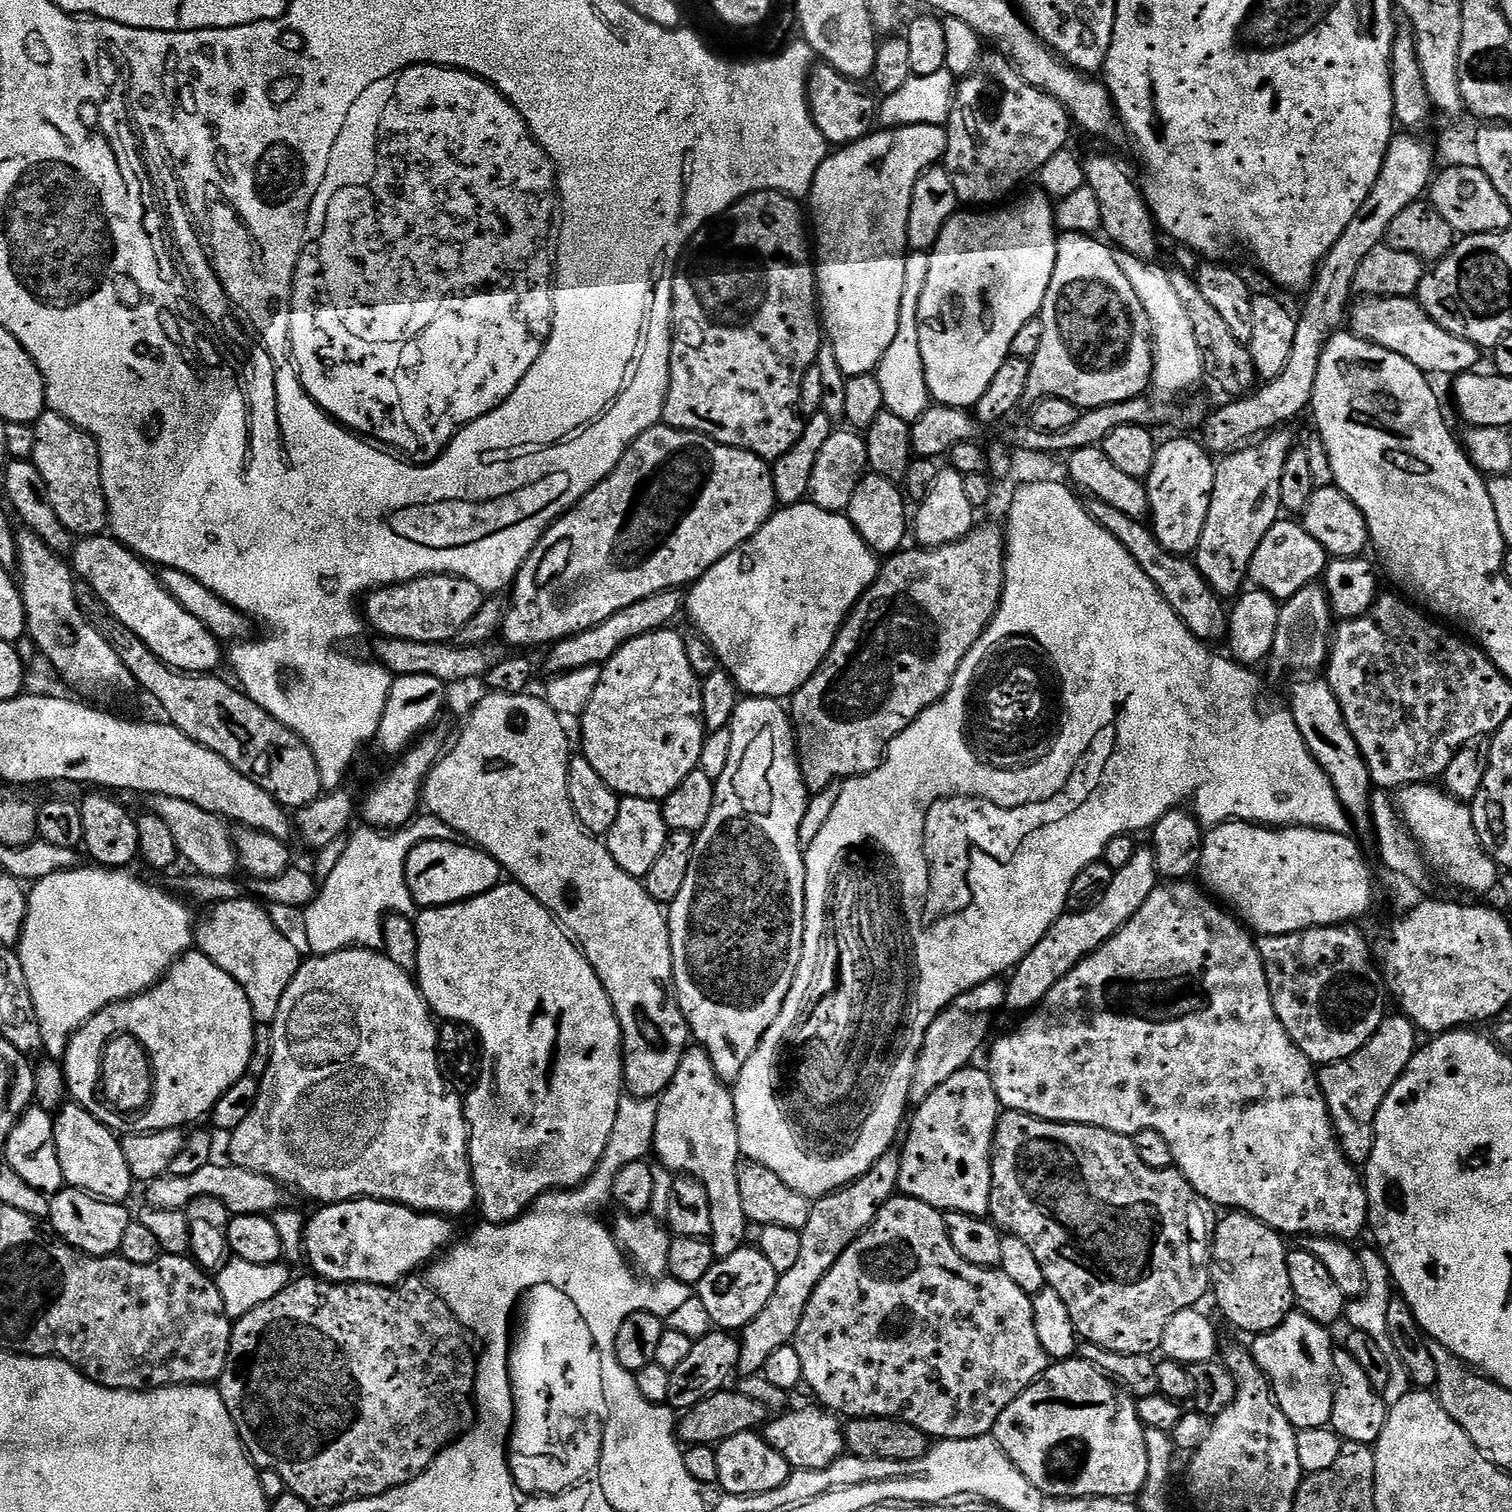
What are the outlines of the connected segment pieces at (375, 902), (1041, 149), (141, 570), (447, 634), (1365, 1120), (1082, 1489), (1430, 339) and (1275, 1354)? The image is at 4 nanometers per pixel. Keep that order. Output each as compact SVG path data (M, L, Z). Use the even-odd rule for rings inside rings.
M422 816L391 834L381 834L377 829L367 826L360 826L356 833L353 831L347 837L348 845L341 850L336 865L319 885L316 899L307 908L267 905L274 926L294 946L294 950L298 950L301 958L308 958L313 954L334 954L343 948L383 949L384 917L389 914L411 917L417 915L418 905L406 882L408 856L422 842L455 841L458 836L456 829L446 826L446 822L442 822L437 816Z
M999 51L981 55L975 72L963 77L954 92L952 115L947 122L948 149L942 161L948 169L950 182L954 182L954 194L964 206L992 206L995 200L1024 184L1034 174L1042 173L1050 158L1067 149L1068 135L1074 129L1074 121L1068 111L1055 97L1047 96L1026 82L1026 78L1014 67L1011 60Z
M108 534L86 536L72 551L70 567L83 583L92 587L98 598L102 598L102 602L116 615L118 622L122 622L122 626L131 630L162 663L176 669L177 672L189 674L212 674L217 671L216 667L220 664L221 641L216 640L214 634L210 634L210 630L206 630L206 626L202 626L202 622L194 618L194 614L182 610L182 606L178 606L178 602L170 598L170 594L160 584L159 575L131 548L125 548L121 541Z
M419 576L404 584L388 584L367 593L362 604L362 616L367 627L369 624L384 638L447 644L455 641L462 626L478 614L485 599L483 590L461 576Z
M1403 1014L1392 1015L1385 1015L1375 1034L1349 1060L1339 1060L1337 1064L1321 1067L1318 1072L1320 1089L1324 1092L1324 1101L1332 1116L1340 1147L1357 1166L1367 1164L1376 1137L1378 1110L1418 1050L1416 1025Z
M1073 1358L1049 1363L1040 1379L1018 1394L1018 1398L1014 1398L1014 1402L1010 1402L1010 1406L998 1414L994 1439L1026 1478L1026 1482L1042 1490L1045 1496L1062 1500L1119 1500L1139 1497L1142 1486L1146 1486L1150 1458L1145 1431L1136 1413L1136 1400L1127 1391L1117 1387L1101 1368Z
M1373 296L1359 302L1353 303L1350 308L1352 333L1386 350L1394 350L1394 354L1402 354L1406 362L1414 362L1414 366L1418 366L1418 370L1422 370L1429 377L1455 378L1463 372L1479 369L1482 349L1474 342L1466 342L1466 338L1450 334L1450 330L1442 330L1442 326L1438 326L1438 322L1434 322L1434 318L1430 318L1428 311L1420 305L1419 299L1411 296Z
M1293 1310L1277 1328L1259 1333L1250 1344L1256 1364L1266 1374L1268 1385L1276 1395L1282 1414L1297 1430L1326 1428L1332 1422L1332 1398L1337 1349L1332 1348L1332 1336L1327 1327L1306 1313Z

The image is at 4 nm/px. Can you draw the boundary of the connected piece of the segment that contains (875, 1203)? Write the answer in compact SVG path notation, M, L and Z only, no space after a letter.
M887 1152L878 1162L874 1162L874 1166L866 1175L858 1177L853 1184L839 1188L828 1196L822 1196L813 1203L810 1218L799 1233L802 1238L802 1254L798 1257L797 1264L778 1277L774 1294L770 1302L766 1302L762 1314L758 1314L758 1318L754 1318L739 1333L741 1373L759 1373L766 1358L770 1358L770 1354L774 1354L778 1346L795 1341L798 1322L802 1322L802 1314L806 1314L806 1306L818 1282L826 1278L830 1266L838 1262L846 1246L854 1243L860 1234L873 1224L880 1207L897 1195L899 1173L900 1152Z

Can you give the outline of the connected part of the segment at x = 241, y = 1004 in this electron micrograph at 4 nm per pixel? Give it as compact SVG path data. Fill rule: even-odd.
M199 950L185 952L161 976L160 981L147 988L145 992L139 992L128 1000L107 1004L101 1012L90 1017L68 1039L62 1057L64 1081L68 1083L67 1095L81 1108L96 1116L98 1122L102 1122L117 1134L125 1131L122 1122L117 1117L111 1116L111 1113L101 1113L99 1105L93 1101L93 1087L100 1045L104 1043L109 1033L121 1030L137 1033L152 1050L159 1079L152 1090L153 1102L150 1110L139 1120L135 1131L157 1132L167 1128L183 1129L184 1124L192 1124L203 1116L205 1119L211 1113L214 1102L218 1102L218 1098L222 1098L222 1094L226 1094L226 1090L230 1090L230 1086L234 1086L238 1078L249 1075L251 1068L248 1067L252 1064L252 1051L256 1048L258 1025L252 1016L250 998L246 998L246 990L242 990L242 986L238 986L238 982L234 982L234 978L230 978L226 970L214 966L214 962L210 962L210 958L203 956Z

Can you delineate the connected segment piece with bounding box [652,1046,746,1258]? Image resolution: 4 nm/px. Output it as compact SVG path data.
M690 1046L682 1054L682 1062L672 1079L672 1085L658 1097L658 1126L654 1130L654 1156L659 1163L669 1168L673 1174L683 1174L698 1178L706 1186L706 1194L710 1194L710 1210L712 1211L712 1249L719 1258L734 1254L745 1247L743 1228L745 1226L742 1197L738 1194L738 1162L742 1158L740 1139L738 1138L738 1122L736 1121L736 1103L732 1097L733 1089L725 1081L718 1078L714 1070L714 1062L710 1062L710 1054L699 1046Z

